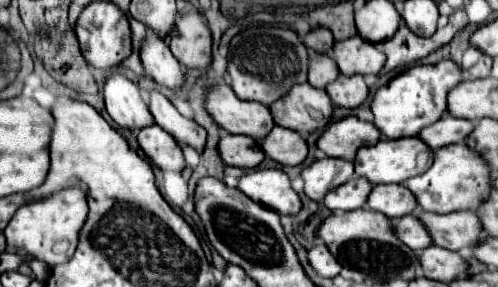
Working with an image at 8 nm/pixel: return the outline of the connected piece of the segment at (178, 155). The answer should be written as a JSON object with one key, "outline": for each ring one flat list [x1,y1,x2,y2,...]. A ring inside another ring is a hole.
{"outline":[[148,126,138,132,138,144,144,150,144,154,160,168,160,170,172,170,182,172,186,168,186,160,182,154,182,148,178,142,164,132,160,126]]}

